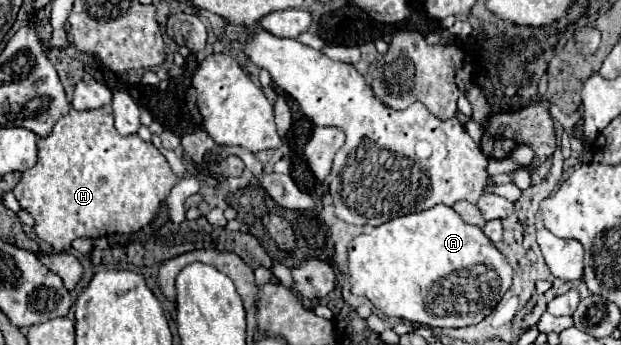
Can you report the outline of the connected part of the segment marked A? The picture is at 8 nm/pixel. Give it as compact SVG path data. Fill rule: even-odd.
M446 205L392 219L370 233L358 235L348 247L350 287L354 295L366 297L382 317L398 317L428 327L468 327L480 323L494 311L512 285L512 265L494 247L480 227L468 225Z

